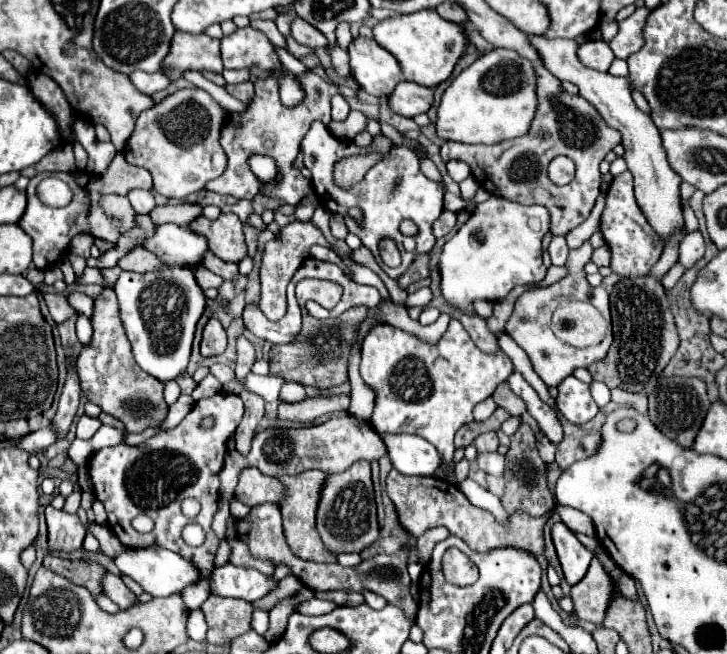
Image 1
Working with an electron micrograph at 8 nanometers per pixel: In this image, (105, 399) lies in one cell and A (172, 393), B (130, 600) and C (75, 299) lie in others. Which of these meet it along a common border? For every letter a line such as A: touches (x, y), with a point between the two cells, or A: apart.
A: touches (164, 394)
B: apart
C: touches (92, 308)

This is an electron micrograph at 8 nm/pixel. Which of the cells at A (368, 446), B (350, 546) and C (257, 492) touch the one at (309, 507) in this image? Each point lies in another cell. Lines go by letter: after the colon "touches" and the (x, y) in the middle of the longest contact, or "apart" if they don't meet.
A: touches (302, 472)
B: touches (315, 519)
C: touches (283, 490)

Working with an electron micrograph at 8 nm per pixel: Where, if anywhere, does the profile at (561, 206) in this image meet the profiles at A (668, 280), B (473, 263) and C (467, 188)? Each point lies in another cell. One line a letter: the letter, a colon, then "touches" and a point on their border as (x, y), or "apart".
A: apart
B: touches (527, 205)
C: touches (475, 181)

